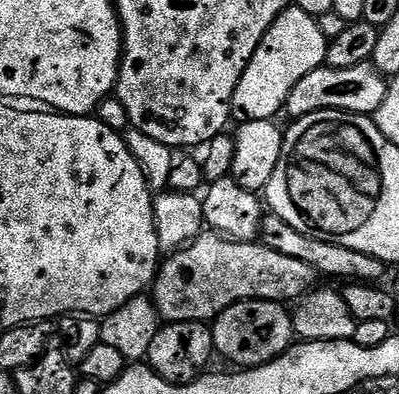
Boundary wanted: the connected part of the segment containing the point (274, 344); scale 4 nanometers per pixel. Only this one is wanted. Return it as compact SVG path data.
M246 299L234 303L219 314L211 327L216 352L235 363L231 365L238 365L243 369L273 362L278 355L284 355L293 343L293 319L287 309L284 304L264 299Z

